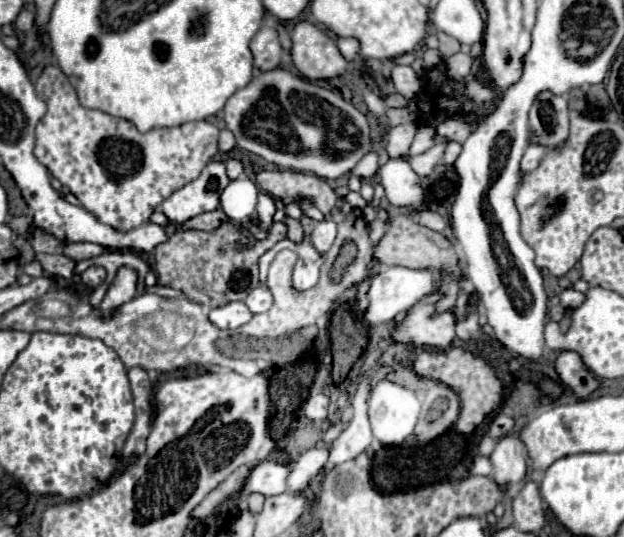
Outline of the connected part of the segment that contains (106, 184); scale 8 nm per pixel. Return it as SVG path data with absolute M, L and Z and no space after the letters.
M57 65L43 69L35 91L47 103L47 113L37 123L35 157L97 221L117 231L131 231L149 223L153 211L173 191L197 179L219 151L219 127L209 121L141 133L127 119L81 107L73 85Z

